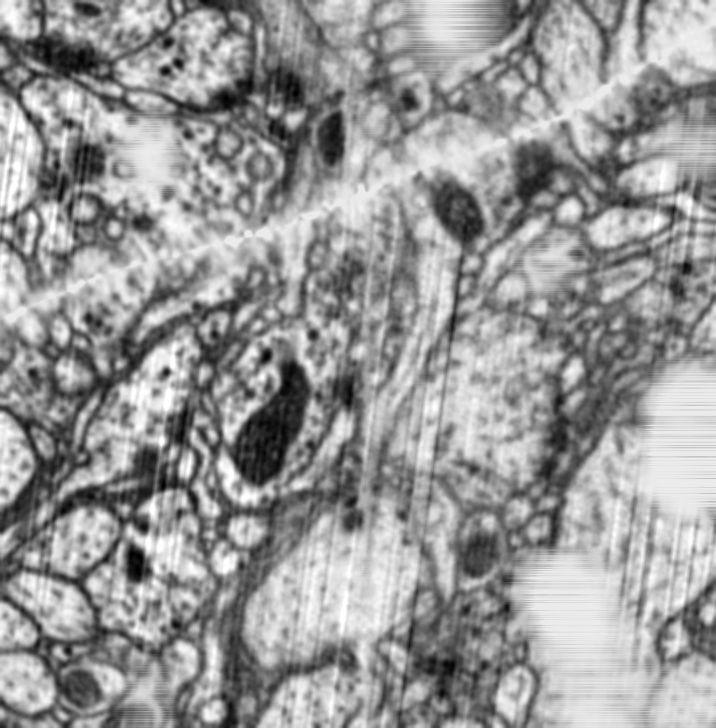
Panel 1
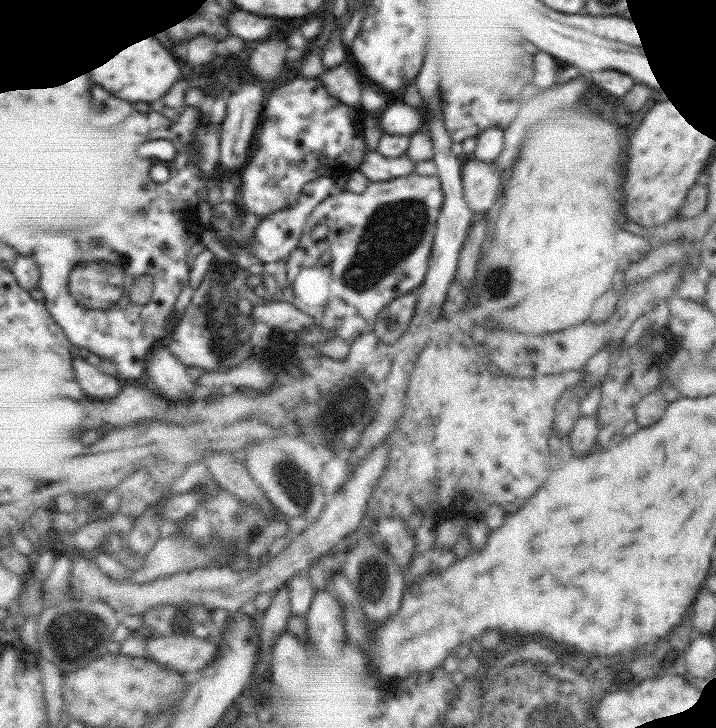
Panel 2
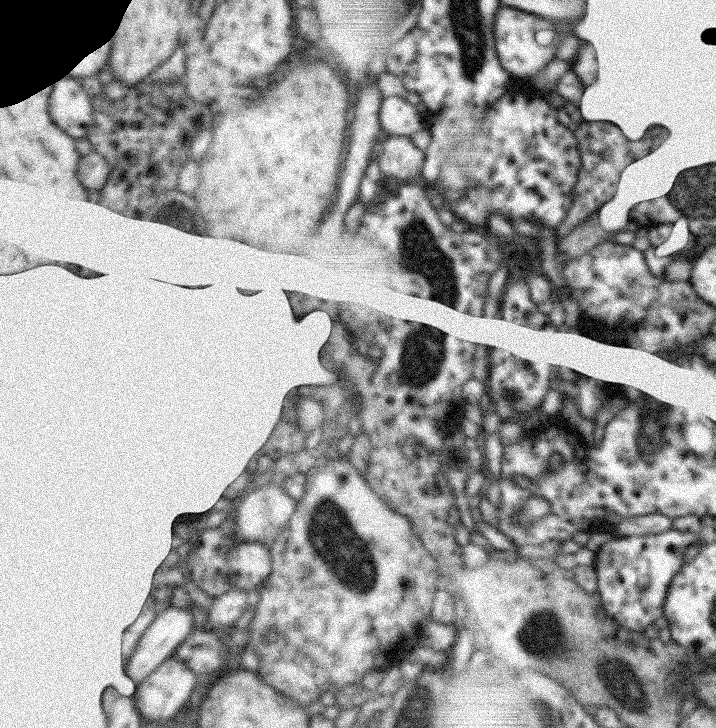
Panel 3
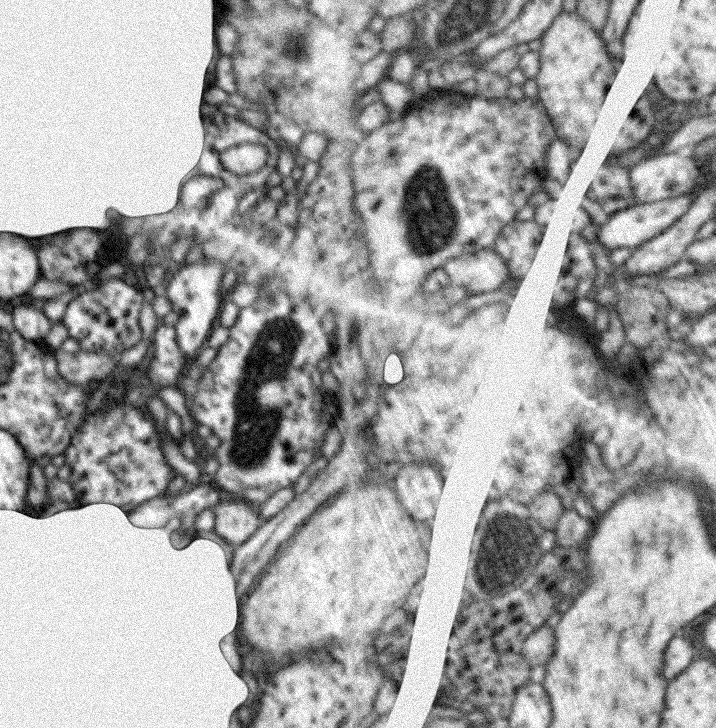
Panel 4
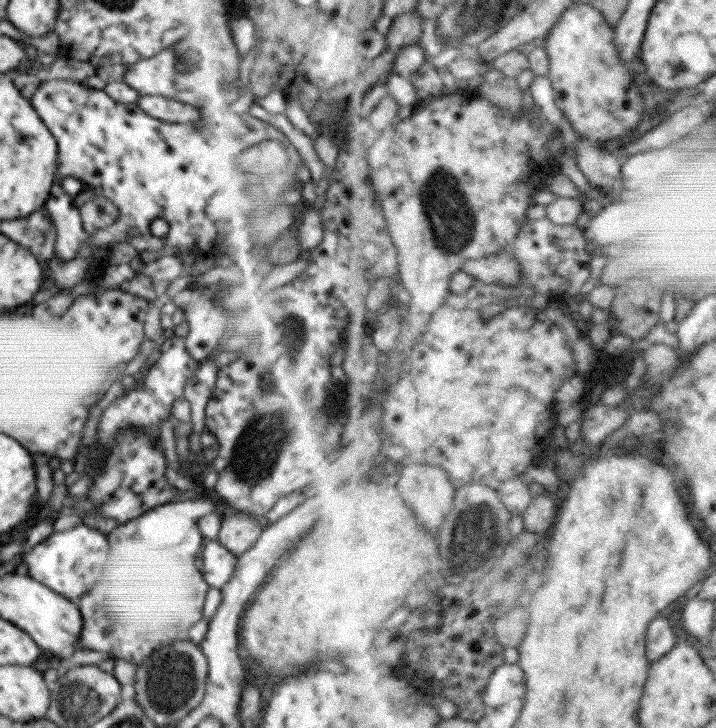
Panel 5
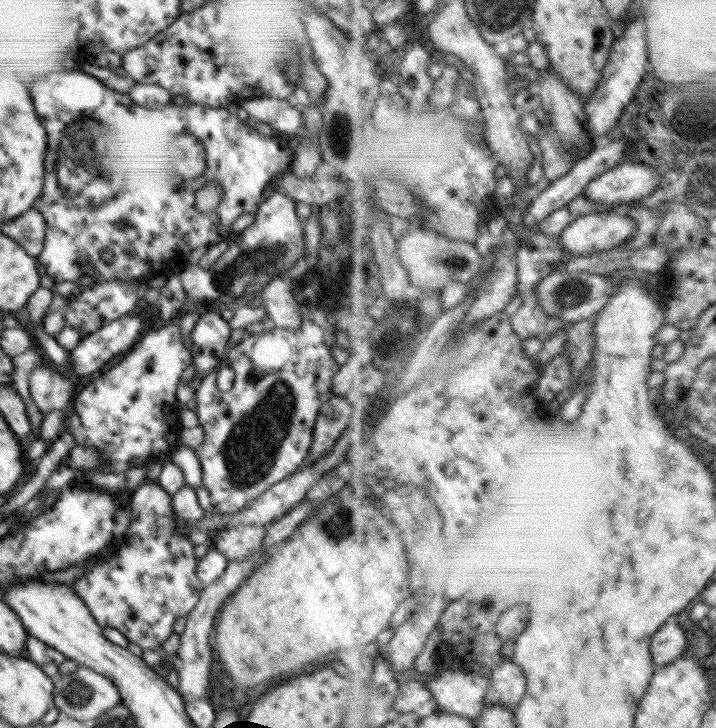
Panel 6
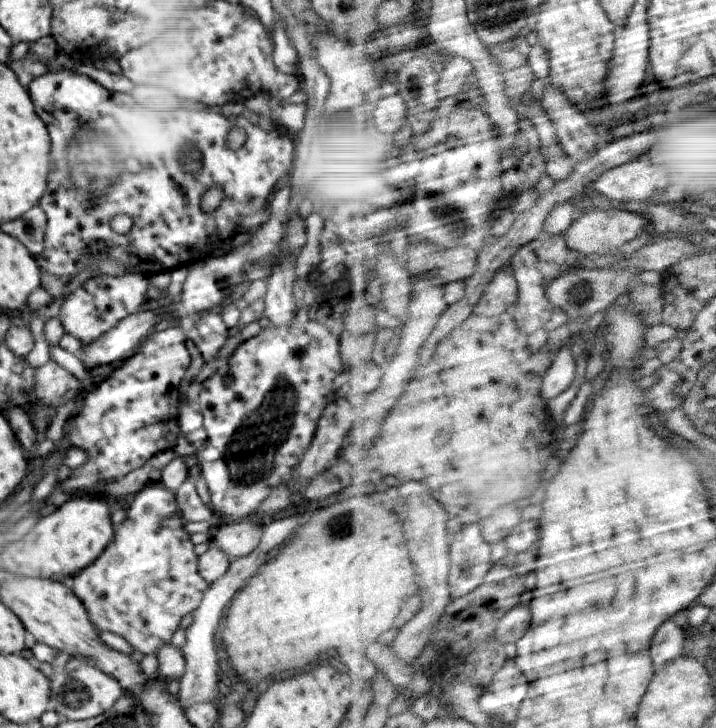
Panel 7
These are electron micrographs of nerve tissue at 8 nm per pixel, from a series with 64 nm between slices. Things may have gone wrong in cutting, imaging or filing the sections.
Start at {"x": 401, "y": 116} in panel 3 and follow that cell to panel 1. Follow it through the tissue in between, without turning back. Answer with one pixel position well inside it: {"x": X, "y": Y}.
{"x": 225, "y": 561}

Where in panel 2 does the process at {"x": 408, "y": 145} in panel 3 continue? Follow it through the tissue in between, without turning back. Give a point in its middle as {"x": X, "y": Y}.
{"x": 483, "y": 183}

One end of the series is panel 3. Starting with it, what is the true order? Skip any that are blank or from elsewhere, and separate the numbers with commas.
3, 4, 5, 1, 7, 6, 2

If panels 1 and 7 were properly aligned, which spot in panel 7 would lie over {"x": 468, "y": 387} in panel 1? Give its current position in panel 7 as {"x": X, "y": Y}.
{"x": 458, "y": 391}

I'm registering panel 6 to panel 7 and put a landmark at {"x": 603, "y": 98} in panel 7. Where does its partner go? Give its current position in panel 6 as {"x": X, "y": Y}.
{"x": 603, "y": 98}

